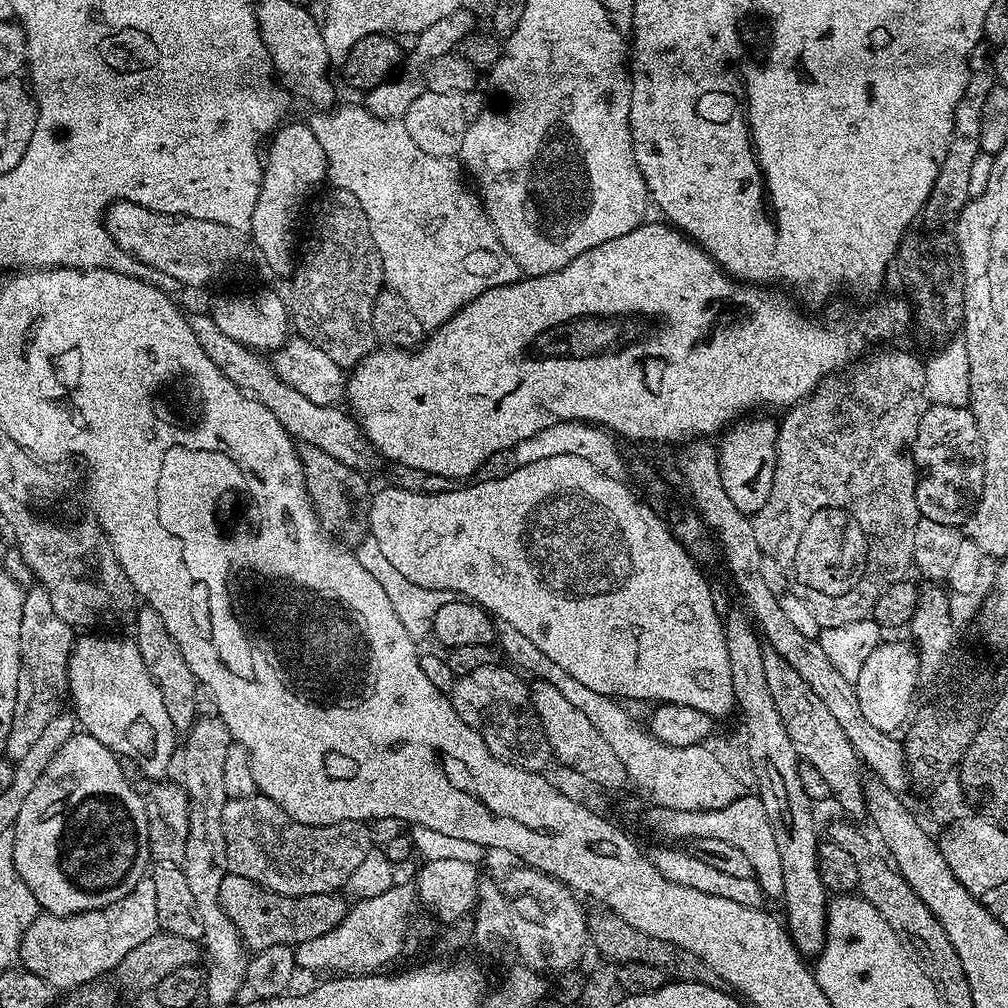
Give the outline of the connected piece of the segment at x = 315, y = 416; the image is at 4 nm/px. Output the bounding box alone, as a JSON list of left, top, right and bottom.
[190,315,382,474]

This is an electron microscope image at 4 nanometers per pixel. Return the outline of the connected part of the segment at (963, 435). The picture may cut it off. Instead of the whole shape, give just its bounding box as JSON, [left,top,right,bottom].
[912,405,984,525]

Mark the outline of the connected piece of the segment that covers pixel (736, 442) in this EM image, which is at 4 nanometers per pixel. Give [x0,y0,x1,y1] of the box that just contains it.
[718,419,778,514]

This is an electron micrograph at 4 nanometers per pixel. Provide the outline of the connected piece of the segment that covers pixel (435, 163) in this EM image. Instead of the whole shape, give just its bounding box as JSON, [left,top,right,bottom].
[307,103,522,330]

